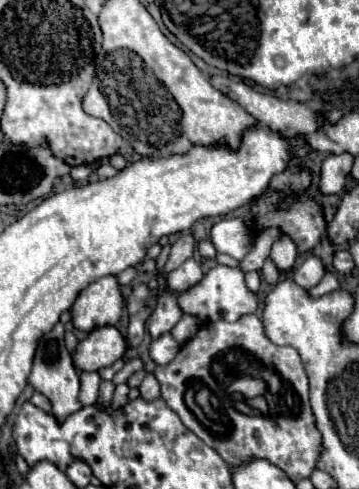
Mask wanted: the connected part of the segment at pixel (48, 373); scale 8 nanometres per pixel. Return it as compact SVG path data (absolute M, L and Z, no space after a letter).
M57 323L39 343L35 359L33 359L33 369L29 375L29 383L35 387L35 391L43 393L49 401L51 401L51 415L63 423L65 417L69 417L71 413L77 413L79 409L83 409L81 401L79 401L79 373L73 365L71 353L67 351L65 343L63 343L63 325Z

